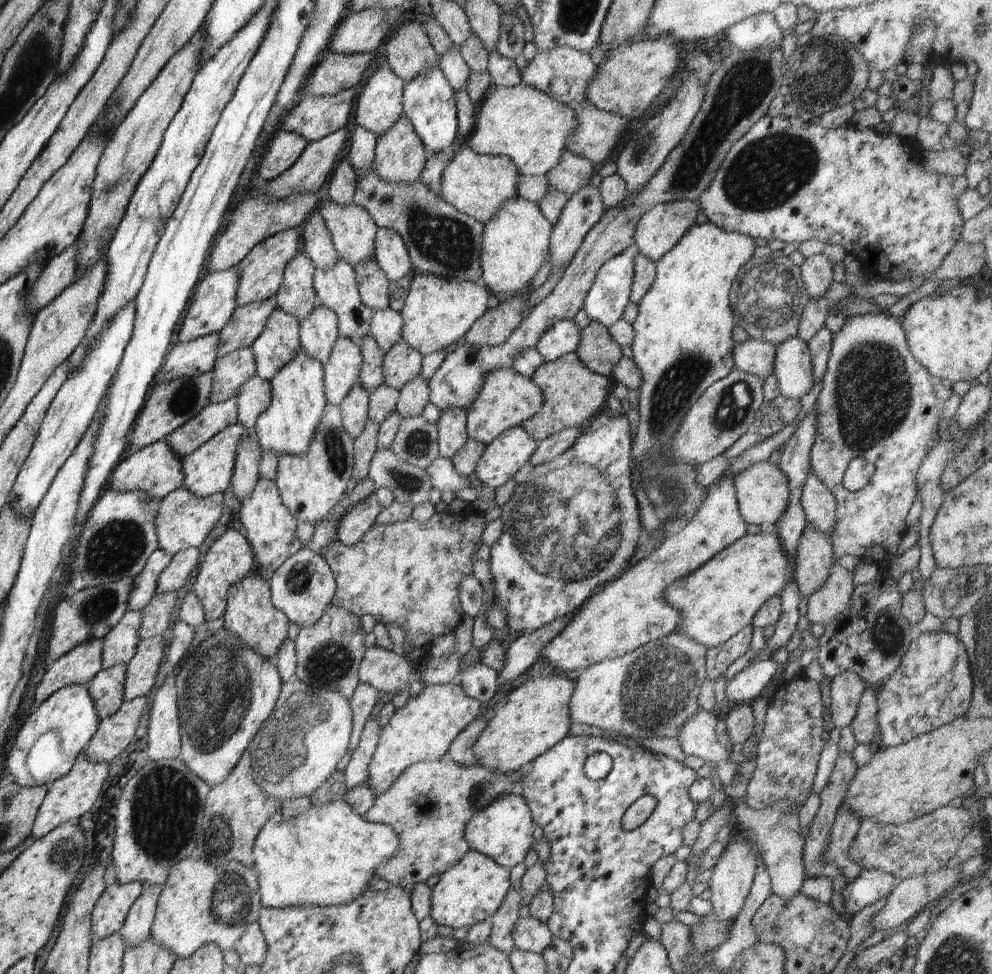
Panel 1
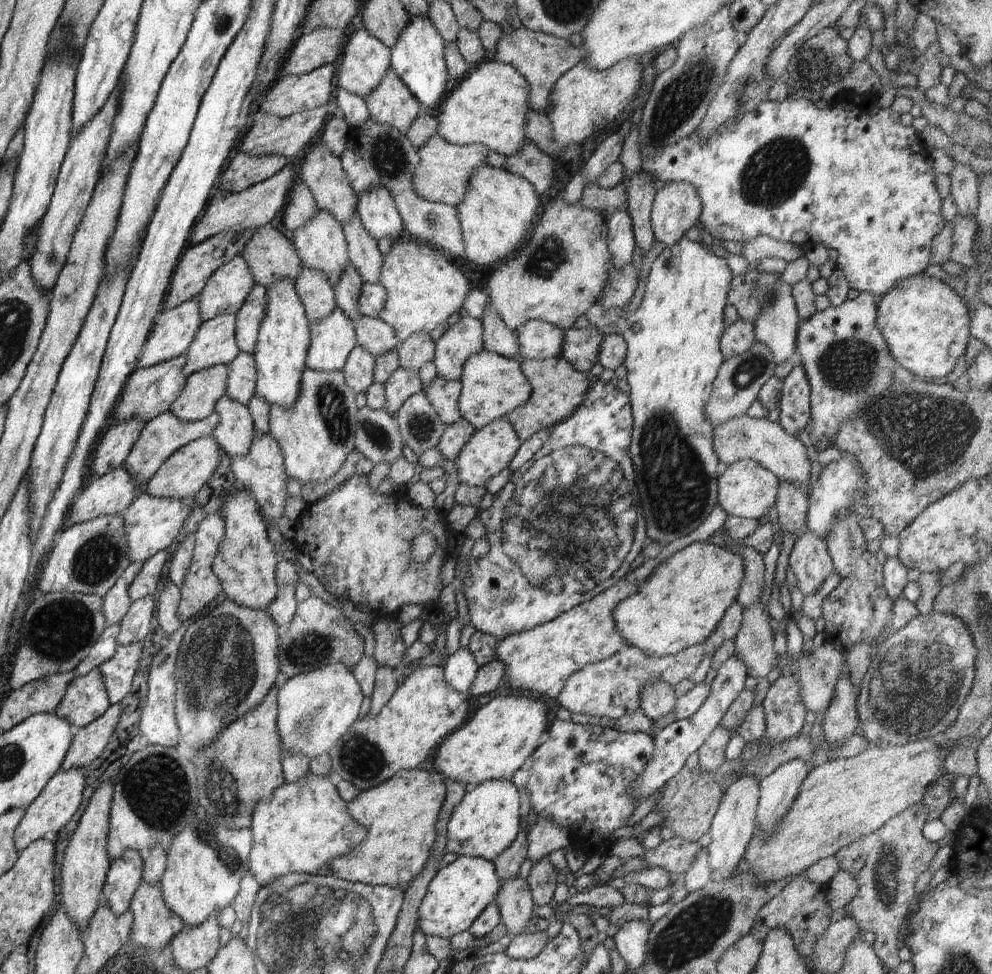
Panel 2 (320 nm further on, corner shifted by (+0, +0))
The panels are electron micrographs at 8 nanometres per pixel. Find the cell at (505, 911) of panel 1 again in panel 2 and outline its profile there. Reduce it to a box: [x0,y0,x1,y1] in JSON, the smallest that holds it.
[492,823,527,884]

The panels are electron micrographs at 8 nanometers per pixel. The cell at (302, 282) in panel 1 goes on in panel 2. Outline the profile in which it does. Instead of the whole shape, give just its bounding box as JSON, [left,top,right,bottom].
[241,223,302,288]

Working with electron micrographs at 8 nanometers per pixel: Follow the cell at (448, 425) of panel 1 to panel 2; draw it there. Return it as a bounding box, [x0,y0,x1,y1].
[424,375,462,426]

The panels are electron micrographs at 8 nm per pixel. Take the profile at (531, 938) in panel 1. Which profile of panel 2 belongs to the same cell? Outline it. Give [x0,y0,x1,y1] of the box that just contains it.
[495,876,535,938]

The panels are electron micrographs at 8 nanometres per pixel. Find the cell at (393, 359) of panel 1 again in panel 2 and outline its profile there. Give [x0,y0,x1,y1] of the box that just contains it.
[353,316,400,356]

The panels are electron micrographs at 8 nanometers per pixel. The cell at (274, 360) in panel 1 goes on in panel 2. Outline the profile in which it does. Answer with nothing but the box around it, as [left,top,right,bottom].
[236,284,267,354]

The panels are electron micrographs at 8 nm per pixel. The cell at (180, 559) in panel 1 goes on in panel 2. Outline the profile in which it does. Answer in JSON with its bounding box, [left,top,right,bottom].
[128,551,167,601]

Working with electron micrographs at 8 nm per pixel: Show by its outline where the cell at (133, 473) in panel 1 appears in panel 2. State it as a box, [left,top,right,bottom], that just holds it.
[69,467,144,522]

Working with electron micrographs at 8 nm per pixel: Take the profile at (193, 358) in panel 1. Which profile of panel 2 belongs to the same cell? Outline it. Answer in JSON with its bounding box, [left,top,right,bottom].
[114,354,187,423]

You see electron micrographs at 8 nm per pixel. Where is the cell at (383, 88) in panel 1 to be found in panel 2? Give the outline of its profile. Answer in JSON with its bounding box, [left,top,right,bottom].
[339,27,391,98]

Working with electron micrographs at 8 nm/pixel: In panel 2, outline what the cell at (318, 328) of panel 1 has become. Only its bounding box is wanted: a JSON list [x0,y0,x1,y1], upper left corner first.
[294,267,337,324]

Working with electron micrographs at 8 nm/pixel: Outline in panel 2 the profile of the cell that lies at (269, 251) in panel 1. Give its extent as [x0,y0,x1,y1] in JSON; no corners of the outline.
[200,254,256,322]

